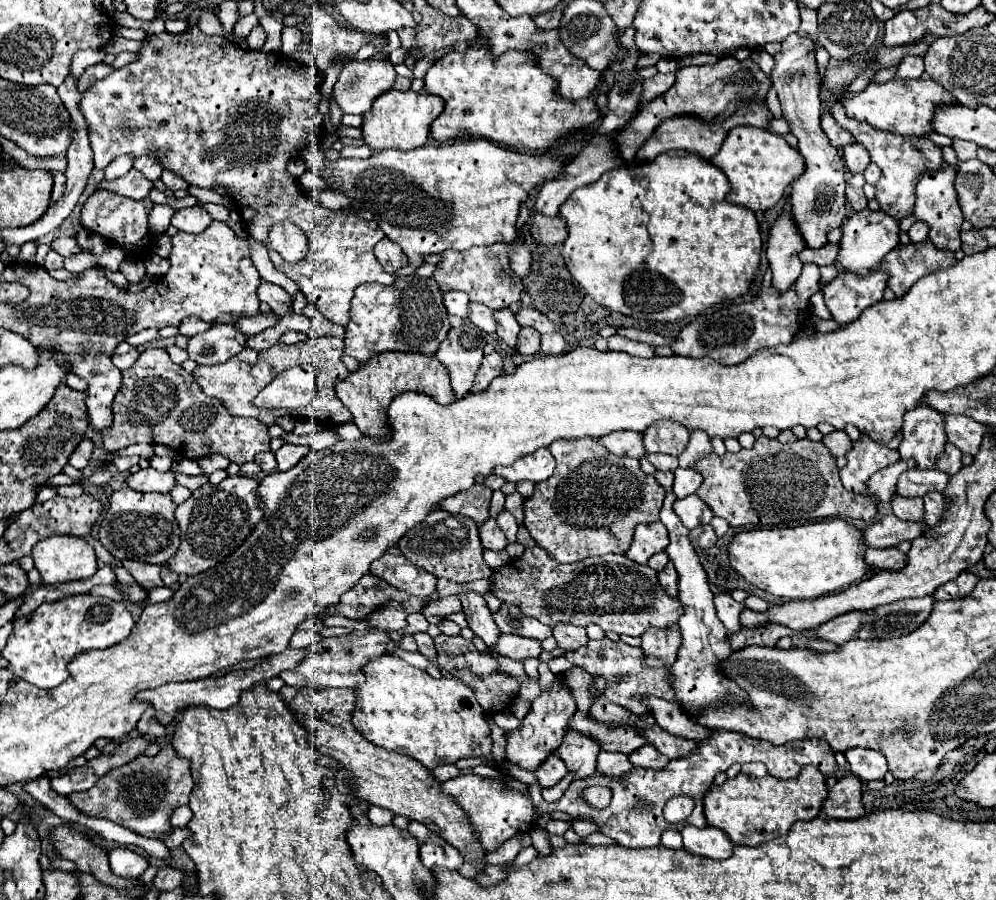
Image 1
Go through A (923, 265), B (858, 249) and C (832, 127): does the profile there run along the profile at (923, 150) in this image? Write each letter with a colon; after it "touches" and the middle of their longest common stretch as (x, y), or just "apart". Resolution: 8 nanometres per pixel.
A: apart
B: touches (890, 214)
C: touches (841, 125)

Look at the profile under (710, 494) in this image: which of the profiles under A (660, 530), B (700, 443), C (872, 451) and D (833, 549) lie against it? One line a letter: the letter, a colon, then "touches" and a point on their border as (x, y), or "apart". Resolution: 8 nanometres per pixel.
A: apart
B: touches (699, 457)
C: touches (848, 490)
D: touches (816, 520)

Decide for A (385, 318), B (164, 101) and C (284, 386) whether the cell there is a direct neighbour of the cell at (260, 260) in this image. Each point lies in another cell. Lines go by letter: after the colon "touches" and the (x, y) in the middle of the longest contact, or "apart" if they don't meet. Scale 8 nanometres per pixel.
A: apart
B: touches (281, 271)
C: apart

